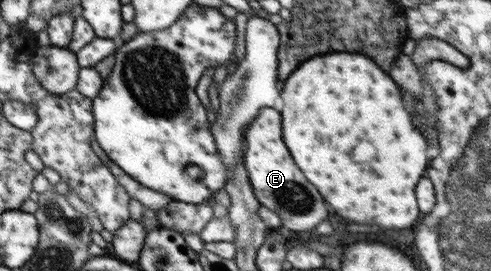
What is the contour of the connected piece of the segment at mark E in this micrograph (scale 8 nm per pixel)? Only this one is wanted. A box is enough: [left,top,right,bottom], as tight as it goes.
[244,107,328,234]

